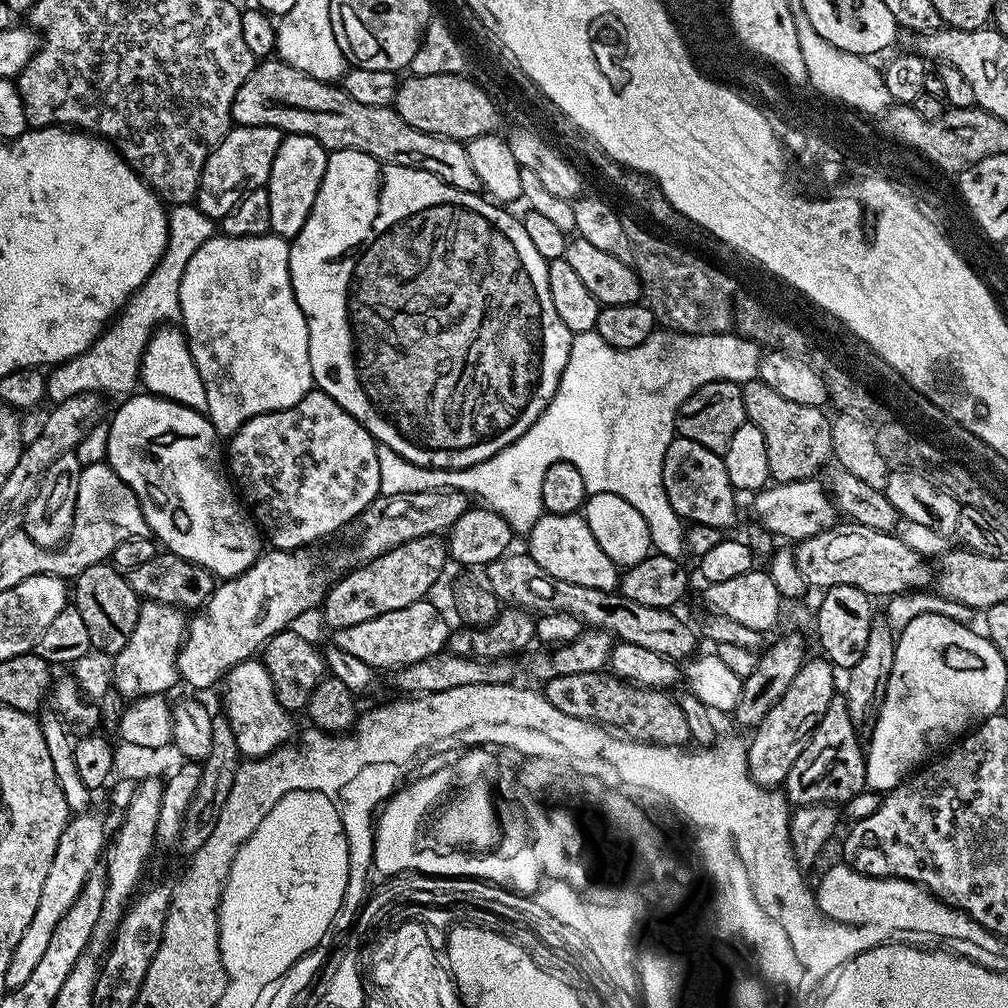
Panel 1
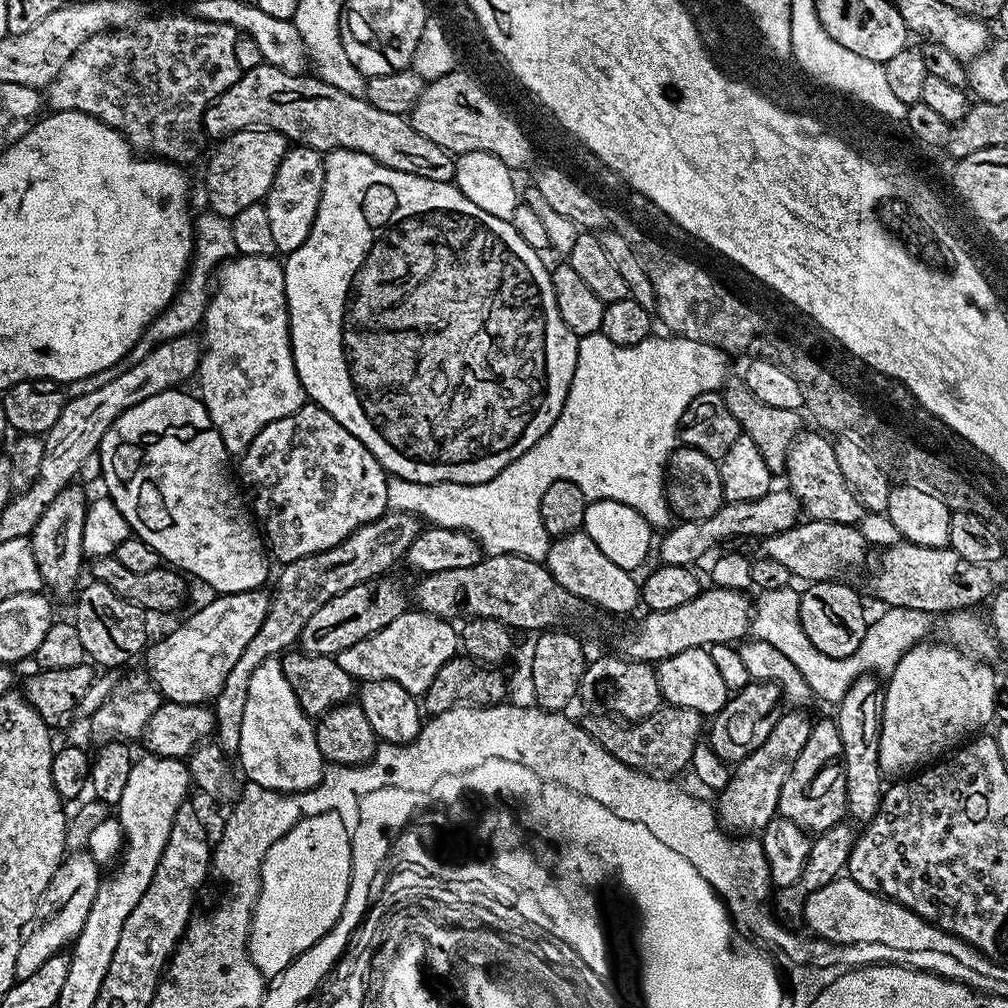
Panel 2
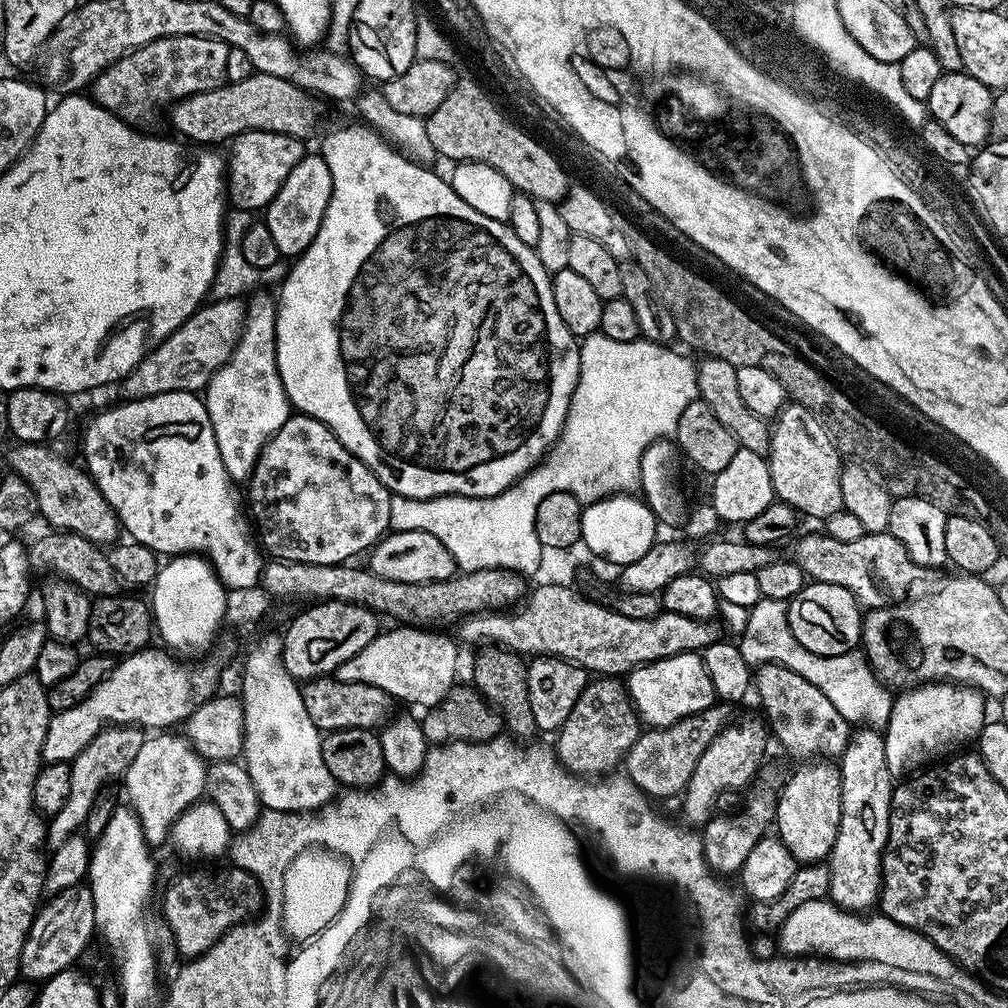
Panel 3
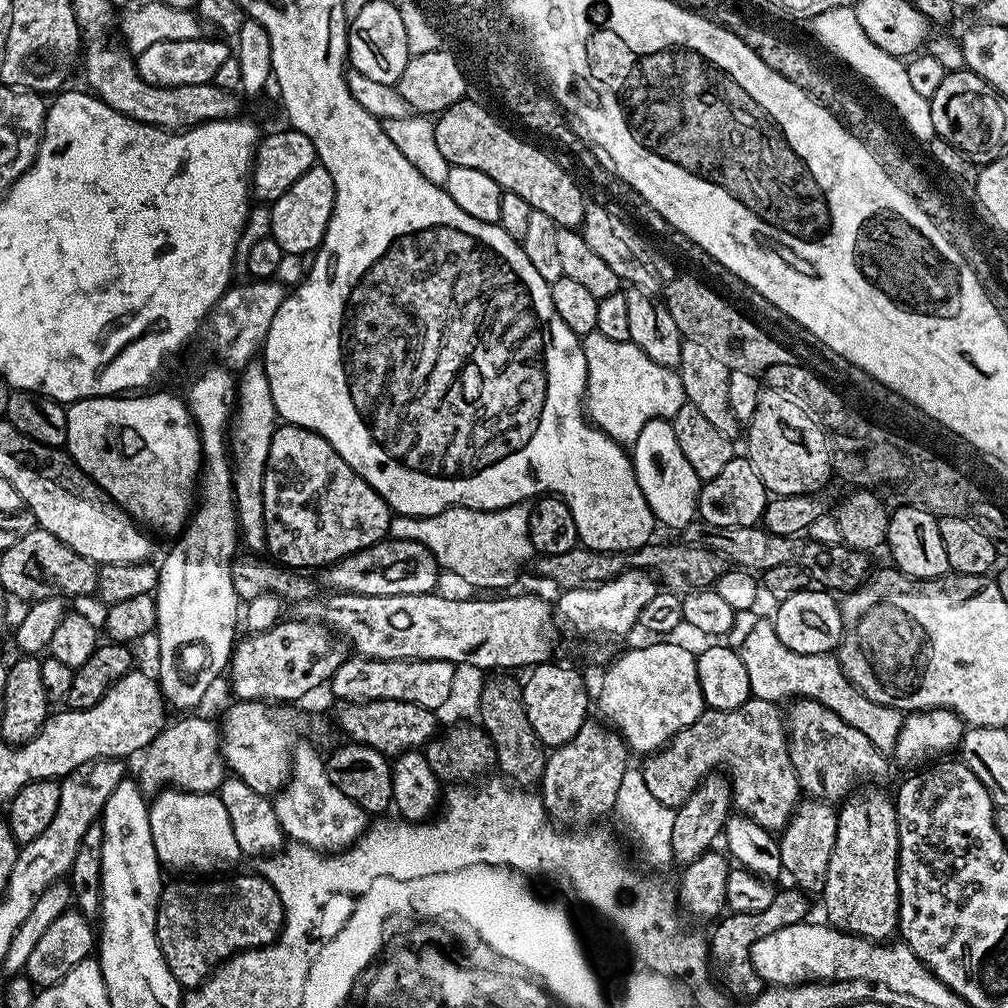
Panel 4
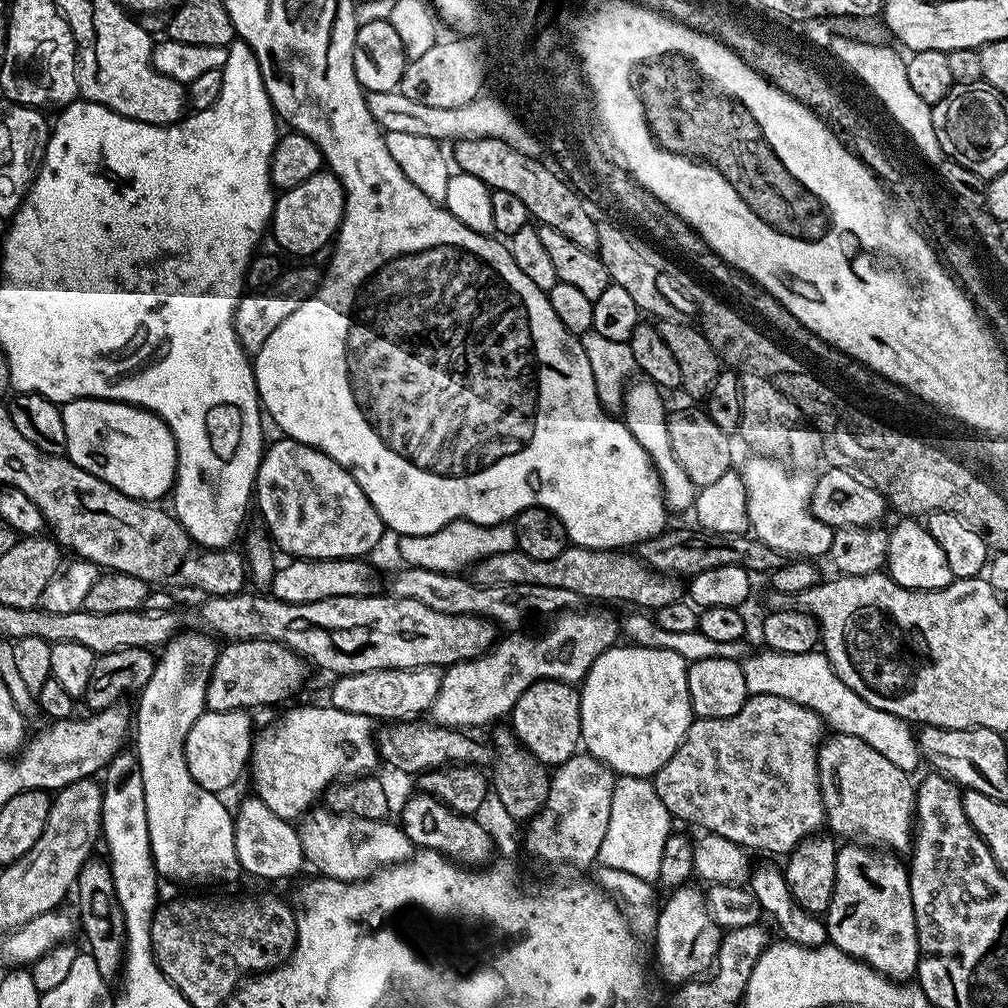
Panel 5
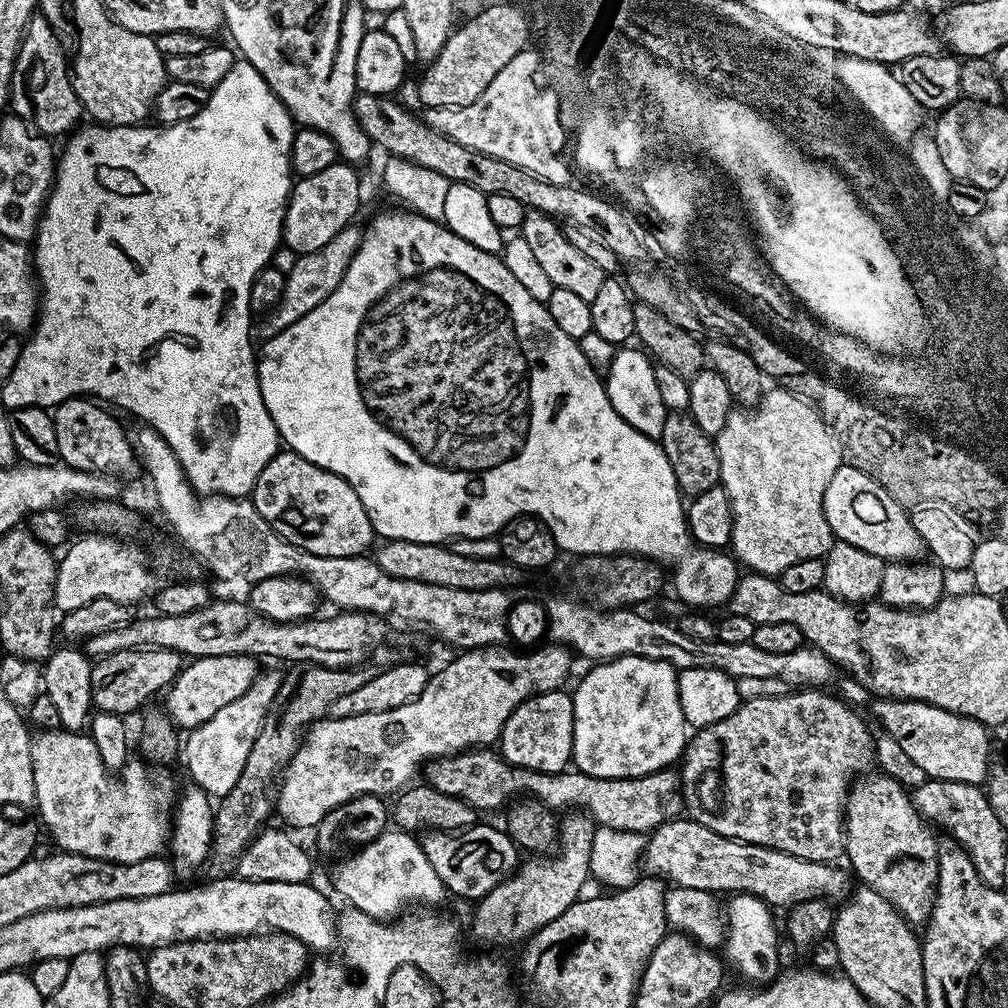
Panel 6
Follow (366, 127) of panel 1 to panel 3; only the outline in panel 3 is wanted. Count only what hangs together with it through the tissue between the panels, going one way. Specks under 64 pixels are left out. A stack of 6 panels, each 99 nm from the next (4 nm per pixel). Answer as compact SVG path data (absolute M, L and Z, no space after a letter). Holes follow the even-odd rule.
M253 71L252 76L245 80L225 82L209 92L199 92L175 101L170 113L173 126L185 141L201 146L220 146L223 140L231 141L250 130L308 138L316 128L315 102L309 93L294 82L286 82L286 78Z

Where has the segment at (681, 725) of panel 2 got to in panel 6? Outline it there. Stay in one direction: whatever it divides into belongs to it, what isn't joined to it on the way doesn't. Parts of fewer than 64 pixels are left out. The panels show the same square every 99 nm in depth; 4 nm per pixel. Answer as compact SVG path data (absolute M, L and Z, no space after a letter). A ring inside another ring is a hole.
M796 690L786 696L767 696L745 700L730 714L730 718L722 718L722 722L714 722L710 726L699 729L696 736L687 741L682 753L682 763L678 768L680 787L684 794L684 806L687 815L697 820L702 826L714 830L731 840L740 840L742 843L757 844L758 846L772 847L776 851L806 859L810 862L832 864L839 861L846 852L844 842L844 810L850 785L857 774L869 771L868 767L876 764L876 740L868 733L868 728L856 717L852 708L847 708L840 700L827 696L824 690Z

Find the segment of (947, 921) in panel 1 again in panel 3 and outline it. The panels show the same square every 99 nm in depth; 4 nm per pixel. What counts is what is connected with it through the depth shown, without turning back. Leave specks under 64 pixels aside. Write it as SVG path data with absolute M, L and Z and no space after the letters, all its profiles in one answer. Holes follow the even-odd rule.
M828 898L803 903L785 918L778 932L784 951L781 953L788 958L827 958L846 964L882 962L902 970L924 971L936 979L944 979L948 986L955 986L962 977L959 963L951 960L930 937L883 914L847 912Z

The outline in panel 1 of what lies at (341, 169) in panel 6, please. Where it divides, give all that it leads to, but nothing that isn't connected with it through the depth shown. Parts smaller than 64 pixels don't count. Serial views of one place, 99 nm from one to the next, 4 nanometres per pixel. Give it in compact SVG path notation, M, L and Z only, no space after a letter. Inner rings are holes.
M288 134L281 139L266 185L270 198L271 235L291 242L296 239L302 226L306 226L306 218L310 218L314 198L318 198L318 190L326 174L329 155L329 149L306 134Z

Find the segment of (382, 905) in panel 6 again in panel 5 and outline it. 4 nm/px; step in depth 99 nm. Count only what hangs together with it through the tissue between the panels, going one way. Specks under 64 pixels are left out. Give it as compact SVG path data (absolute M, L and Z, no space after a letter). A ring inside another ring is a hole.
M327 806L313 807L298 824L304 859L317 868L315 871L321 877L344 881L367 880L385 865L399 864L413 855L414 846L408 841L408 835L403 828L399 823L388 823L387 819L367 820L357 816L342 816L338 812L332 812Z

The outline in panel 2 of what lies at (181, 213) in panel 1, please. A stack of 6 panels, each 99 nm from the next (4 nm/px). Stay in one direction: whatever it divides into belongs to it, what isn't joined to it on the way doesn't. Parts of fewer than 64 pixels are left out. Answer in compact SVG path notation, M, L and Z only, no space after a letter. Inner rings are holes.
M204 210L201 216L199 213L195 217L194 251L192 263L185 275L184 283L180 291L177 292L176 299L160 315L155 316L152 319L152 323L144 329L143 336L141 336L139 342L136 343L136 347L130 353L133 361L141 360L157 344L162 344L166 340L173 340L179 336L195 333L201 327L204 311L207 310L210 299L210 281L220 265L235 252L232 222L229 217L220 216L211 210Z

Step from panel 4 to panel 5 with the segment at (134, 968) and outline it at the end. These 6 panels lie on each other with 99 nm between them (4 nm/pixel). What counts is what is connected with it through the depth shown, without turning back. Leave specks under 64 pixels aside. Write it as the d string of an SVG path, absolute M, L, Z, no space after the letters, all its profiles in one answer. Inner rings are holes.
M121 750L120 753L115 756L108 767L104 769L102 773L103 781L102 787L104 793L102 794L102 814L100 815L100 827L102 829L102 840L108 843L108 856L106 855L107 863L112 869L114 890L116 891L118 906L121 907L121 912L125 918L125 940L124 940L124 957L123 957L123 969L122 975L119 977L118 985L120 984L120 996L118 992L118 1000L124 1004L177 1004L178 1006L184 1004L182 994L170 981L162 974L162 970L158 970L156 965L156 959L154 958L152 943L150 942L150 930L152 929L152 917L156 915L156 909L158 907L158 899L156 900L156 880L158 881L158 873L156 871L156 863L152 860L152 847L150 846L150 834L148 833L148 823L146 822L146 790L142 786L142 770L138 766L136 761L136 753L132 750Z

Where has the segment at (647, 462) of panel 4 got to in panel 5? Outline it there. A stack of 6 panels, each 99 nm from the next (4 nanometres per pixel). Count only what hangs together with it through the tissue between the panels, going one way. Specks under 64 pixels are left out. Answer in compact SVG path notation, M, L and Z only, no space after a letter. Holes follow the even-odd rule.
M647 378L638 380L629 383L624 393L622 419L628 425L630 434L638 438L638 446L642 446L642 450L646 450L646 454L652 459L652 465L660 475L660 484L664 487L664 503L673 513L684 512L687 508L689 511L695 505L698 489L694 482L690 482L690 474L686 474L682 462L678 462L674 446L670 446L670 430L666 430L669 409L664 408L664 400L660 397L663 396L661 389Z

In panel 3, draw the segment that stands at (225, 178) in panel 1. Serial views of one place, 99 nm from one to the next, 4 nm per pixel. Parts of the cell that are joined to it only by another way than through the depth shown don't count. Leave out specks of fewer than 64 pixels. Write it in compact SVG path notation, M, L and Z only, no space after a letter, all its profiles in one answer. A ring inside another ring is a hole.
M250 130L235 137L230 144L232 153L226 156L226 196L231 207L251 213L267 208L274 194L282 190L290 170L306 154L304 144L301 137L266 130Z

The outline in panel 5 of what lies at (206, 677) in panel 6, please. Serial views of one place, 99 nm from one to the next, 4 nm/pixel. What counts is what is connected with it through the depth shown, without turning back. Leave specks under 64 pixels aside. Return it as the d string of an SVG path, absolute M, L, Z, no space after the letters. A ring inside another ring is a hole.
M233 640L216 653L212 673L208 676L205 705L209 712L253 710L259 704L276 704L284 700L304 680L306 661L285 644L273 640Z

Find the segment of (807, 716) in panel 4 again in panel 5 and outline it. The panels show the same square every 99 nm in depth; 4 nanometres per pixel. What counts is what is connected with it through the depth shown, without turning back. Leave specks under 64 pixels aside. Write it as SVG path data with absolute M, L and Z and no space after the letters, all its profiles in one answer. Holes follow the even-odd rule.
M839 734L829 735L821 743L816 752L816 769L824 803L824 818L827 827L837 832L837 837L845 836L843 839L848 842L859 838L869 845L896 854L907 853L911 849L916 784L909 773L898 770L898 766L894 766L894 762L889 762L883 754L878 754L874 746L866 746L862 738Z

